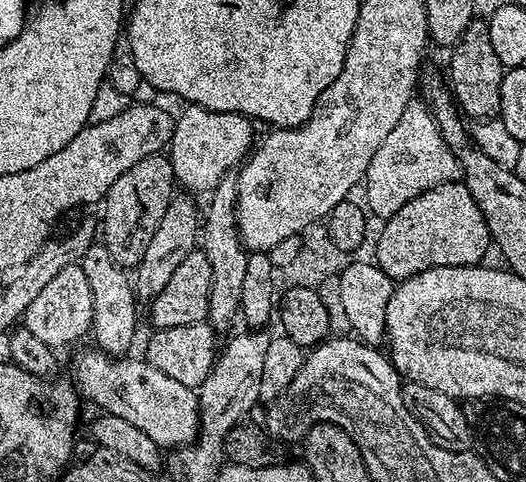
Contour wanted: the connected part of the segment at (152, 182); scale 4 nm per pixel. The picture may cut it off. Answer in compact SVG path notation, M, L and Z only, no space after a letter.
M163 153L151 154L138 160L134 168L122 172L122 176L114 180L103 203L102 245L108 249L110 256L114 256L119 266L134 268L146 256L146 248L174 197L172 186L174 187L172 159Z

